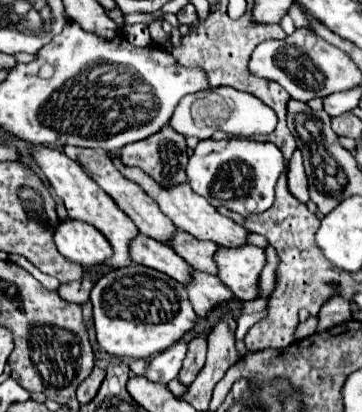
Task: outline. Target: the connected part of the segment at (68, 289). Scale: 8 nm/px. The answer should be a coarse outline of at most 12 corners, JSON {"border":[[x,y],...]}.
{"border":[[82,279],[58,289],[62,299],[84,303],[90,295],[92,281]]}

